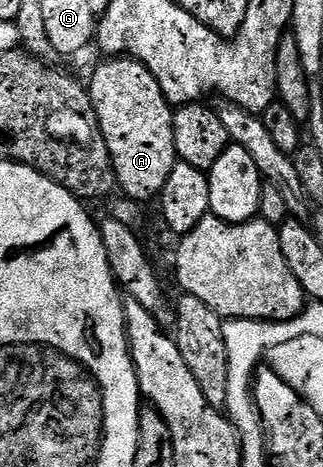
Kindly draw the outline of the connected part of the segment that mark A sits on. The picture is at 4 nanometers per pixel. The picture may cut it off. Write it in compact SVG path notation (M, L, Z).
M111 57L103 62L107 63L92 73L89 90L105 145L109 145L115 182L128 199L154 200L162 195L165 181L169 181L169 173L173 173L177 162L172 104L161 93L161 85L157 85L153 73L136 59Z

